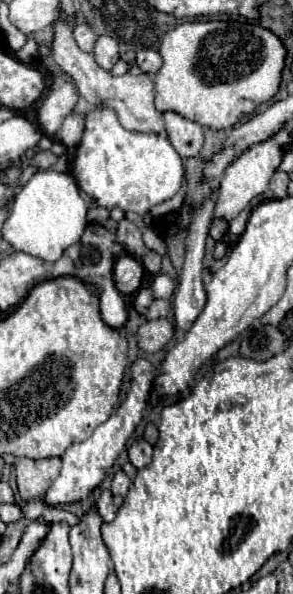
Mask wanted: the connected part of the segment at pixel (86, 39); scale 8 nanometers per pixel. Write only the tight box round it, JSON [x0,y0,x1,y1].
[73,23,97,53]

